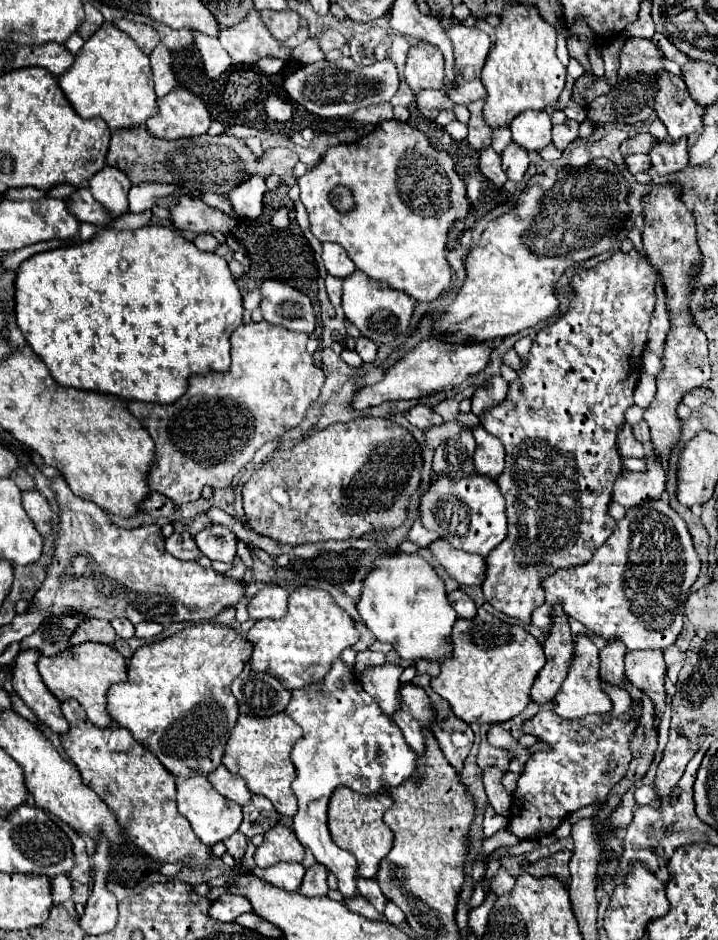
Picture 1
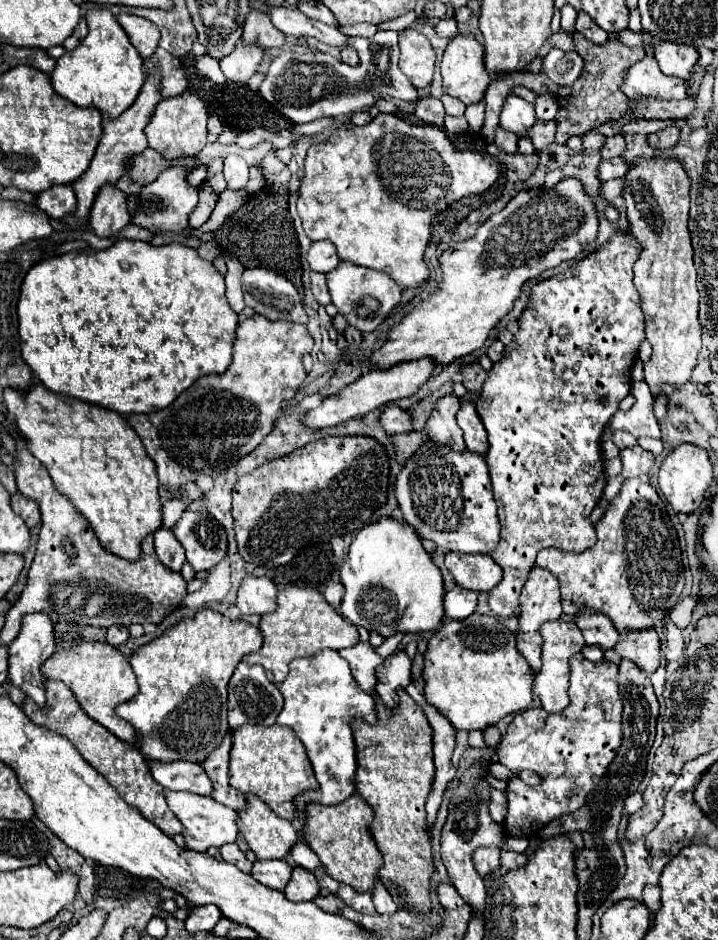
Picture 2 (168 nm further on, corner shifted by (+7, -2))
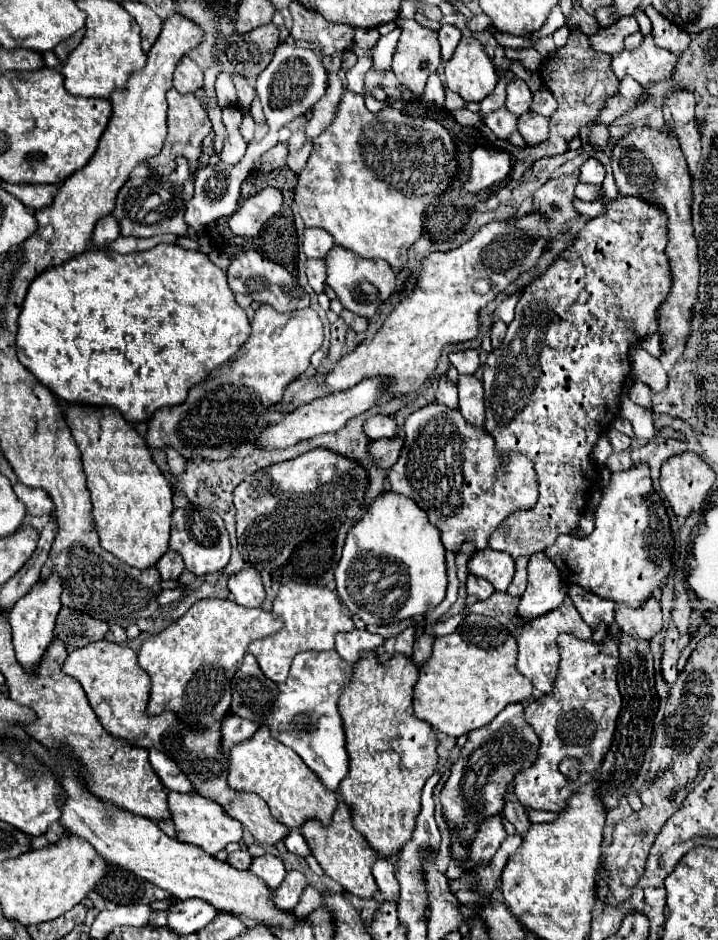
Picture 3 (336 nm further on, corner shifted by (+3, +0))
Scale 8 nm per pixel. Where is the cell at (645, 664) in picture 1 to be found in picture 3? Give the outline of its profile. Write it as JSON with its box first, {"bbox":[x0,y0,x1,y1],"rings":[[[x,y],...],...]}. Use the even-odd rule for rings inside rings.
{"bbox":[616,599,662,641],"rings":[[[650,599],[646,607],[622,607],[616,605],[616,623],[624,635],[632,635],[650,641],[662,631],[662,611],[656,599]]]}

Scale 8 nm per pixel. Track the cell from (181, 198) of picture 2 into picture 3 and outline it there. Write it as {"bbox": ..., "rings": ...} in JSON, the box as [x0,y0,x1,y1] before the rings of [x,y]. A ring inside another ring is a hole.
{"bbox":[114,157,202,237],"rings":[[[176,157],[176,169],[164,177],[146,177],[146,179],[130,179],[118,191],[114,215],[120,223],[122,235],[132,237],[154,237],[162,233],[184,235],[188,225],[184,221],[186,205],[194,195],[194,179],[202,165],[190,169],[190,163],[184,157]]]}

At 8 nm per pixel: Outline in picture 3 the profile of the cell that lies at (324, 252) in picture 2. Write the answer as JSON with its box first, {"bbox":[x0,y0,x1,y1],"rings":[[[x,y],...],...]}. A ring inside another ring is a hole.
{"bbox":[304,229,336,259],"rings":[[[306,229],[304,231],[304,253],[308,259],[324,259],[328,255],[328,251],[336,245],[334,237],[328,235],[328,231],[322,229]]]}

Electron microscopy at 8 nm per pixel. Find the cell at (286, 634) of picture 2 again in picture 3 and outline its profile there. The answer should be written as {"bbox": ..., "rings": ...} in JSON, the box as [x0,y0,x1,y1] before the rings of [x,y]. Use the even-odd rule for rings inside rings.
{"bbox":[248,581,354,683],"rings":[[[288,581],[278,589],[278,595],[274,597],[274,603],[272,603],[272,613],[284,619],[284,627],[262,641],[250,643],[248,653],[252,653],[258,659],[260,669],[274,683],[282,683],[286,679],[290,661],[294,659],[296,653],[330,651],[334,649],[336,633],[354,629],[350,611],[342,605],[338,595],[326,587],[318,587],[318,584]]]}

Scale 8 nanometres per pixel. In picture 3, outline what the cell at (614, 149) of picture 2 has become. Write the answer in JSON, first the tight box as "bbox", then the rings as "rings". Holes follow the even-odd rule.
{"bbox":[590,123,610,151],"rings":[[[594,123],[590,127],[590,143],[592,147],[596,147],[598,151],[604,151],[610,143],[610,133],[606,129],[606,125],[600,125],[600,123]]]}

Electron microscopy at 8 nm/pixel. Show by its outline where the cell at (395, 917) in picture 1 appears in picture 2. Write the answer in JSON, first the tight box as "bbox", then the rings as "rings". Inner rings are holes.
{"bbox":[372,881,396,913],"rings":[[[378,881],[376,885],[374,885],[374,891],[372,891],[372,901],[374,901],[374,907],[376,907],[376,911],[378,913],[396,913],[396,903],[392,901],[392,897],[390,897],[390,893],[386,891],[386,887]]]}

